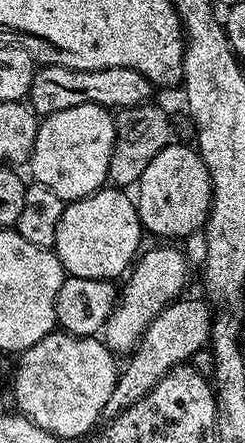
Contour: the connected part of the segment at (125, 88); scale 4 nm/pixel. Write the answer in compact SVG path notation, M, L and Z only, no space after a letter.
M45 65L34 74L27 102L38 116L44 117L59 109L69 109L80 103L98 103L101 107L120 109L137 107L150 98L154 84L143 72L131 67L107 67L102 71L73 71L70 67Z

